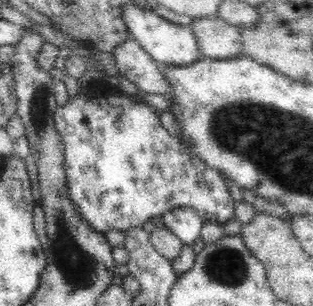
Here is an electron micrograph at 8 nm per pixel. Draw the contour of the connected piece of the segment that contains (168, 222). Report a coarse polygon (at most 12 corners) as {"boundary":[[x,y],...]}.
{"boundary":[[191,207],[162,216],[162,225],[193,245],[205,221]]}

